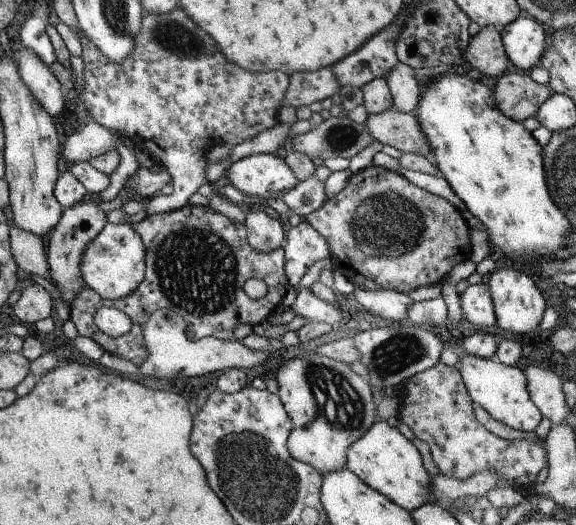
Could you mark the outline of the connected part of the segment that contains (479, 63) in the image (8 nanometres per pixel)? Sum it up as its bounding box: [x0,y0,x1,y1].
[466,25,509,78]

